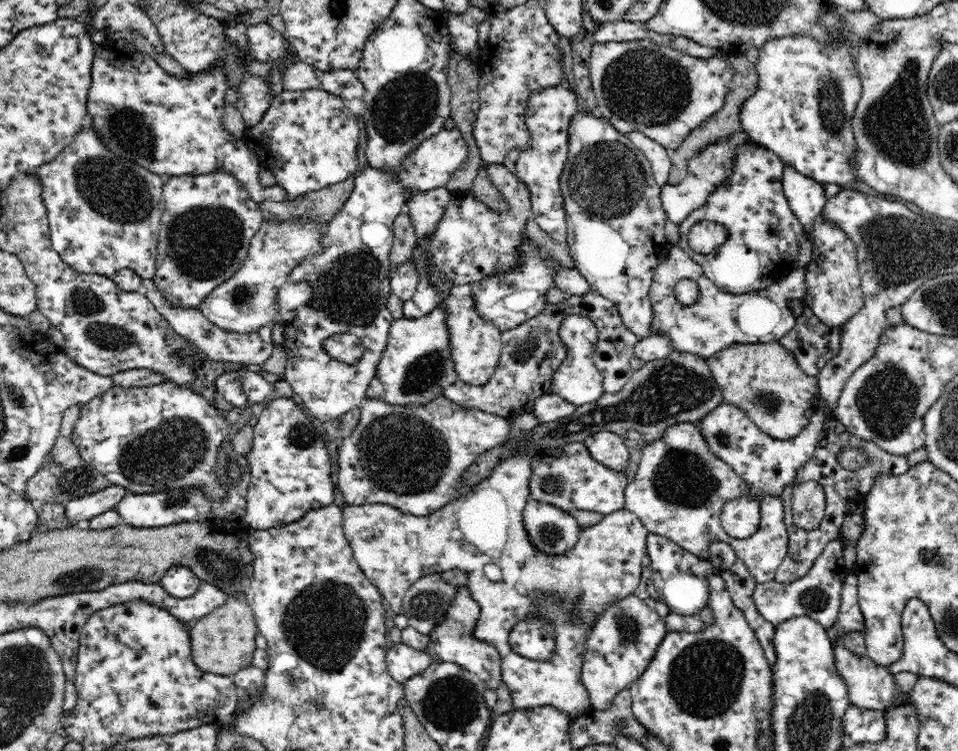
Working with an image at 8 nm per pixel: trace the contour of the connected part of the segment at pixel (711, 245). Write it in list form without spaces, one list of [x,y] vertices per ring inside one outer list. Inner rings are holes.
[[[702,220],[690,228],[687,241],[698,254],[710,254],[726,240],[728,235],[727,228],[723,224]]]

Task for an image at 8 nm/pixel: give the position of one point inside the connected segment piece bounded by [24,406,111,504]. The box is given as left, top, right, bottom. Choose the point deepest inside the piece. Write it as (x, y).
(64, 476)

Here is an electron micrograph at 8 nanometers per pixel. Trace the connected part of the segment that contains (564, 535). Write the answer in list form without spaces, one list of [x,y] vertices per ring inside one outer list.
[[[528,498],[523,511],[531,543],[548,556],[572,550],[584,530],[568,512],[550,503]]]

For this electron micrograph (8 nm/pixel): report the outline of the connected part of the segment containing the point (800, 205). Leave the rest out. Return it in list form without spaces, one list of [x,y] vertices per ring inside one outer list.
[[[783,162],[782,185],[792,212],[805,232],[811,232],[815,218],[820,215],[827,199],[824,184],[800,174],[792,165]]]

